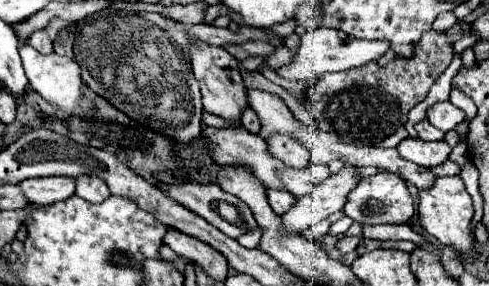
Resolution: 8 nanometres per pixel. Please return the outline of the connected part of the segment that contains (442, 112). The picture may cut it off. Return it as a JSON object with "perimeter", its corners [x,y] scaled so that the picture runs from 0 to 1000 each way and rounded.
{"perimeter":[[[906,353],[906,360],[890,360],[873,381],[873,416],[894,451],[918,458],[918,451],[930,451],[951,416],[951,395],[943,381],[935,381],[926,360]]]}

